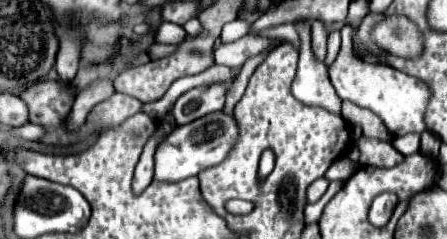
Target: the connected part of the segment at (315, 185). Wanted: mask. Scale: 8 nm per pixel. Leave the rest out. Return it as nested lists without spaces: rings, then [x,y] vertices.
[[[325,177],[313,181],[313,183],[307,187],[307,201],[309,201],[309,203],[315,203],[315,201],[327,191],[327,187],[329,187],[329,181],[327,181]]]

